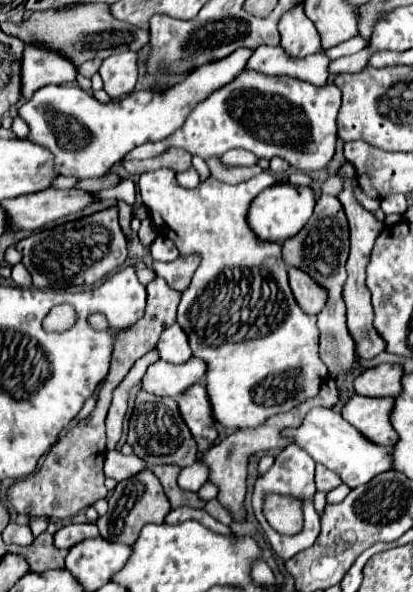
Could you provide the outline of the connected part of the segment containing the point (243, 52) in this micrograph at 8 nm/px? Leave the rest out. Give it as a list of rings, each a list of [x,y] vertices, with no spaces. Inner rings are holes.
[[[238,48],[226,58],[200,66],[182,82],[170,86],[168,94],[152,94],[150,90],[142,90],[118,100],[110,100],[108,104],[98,102],[92,94],[80,90],[78,86],[44,86],[20,108],[18,114],[30,126],[28,140],[54,150],[62,176],[98,178],[110,172],[110,168],[136,146],[174,134],[176,126],[180,126],[180,122],[184,122],[188,116],[188,110],[192,110],[192,102],[196,102],[196,98],[204,98],[208,90],[216,90],[216,86],[226,86],[232,82],[232,78],[244,70],[252,52],[254,50],[250,48]]]

